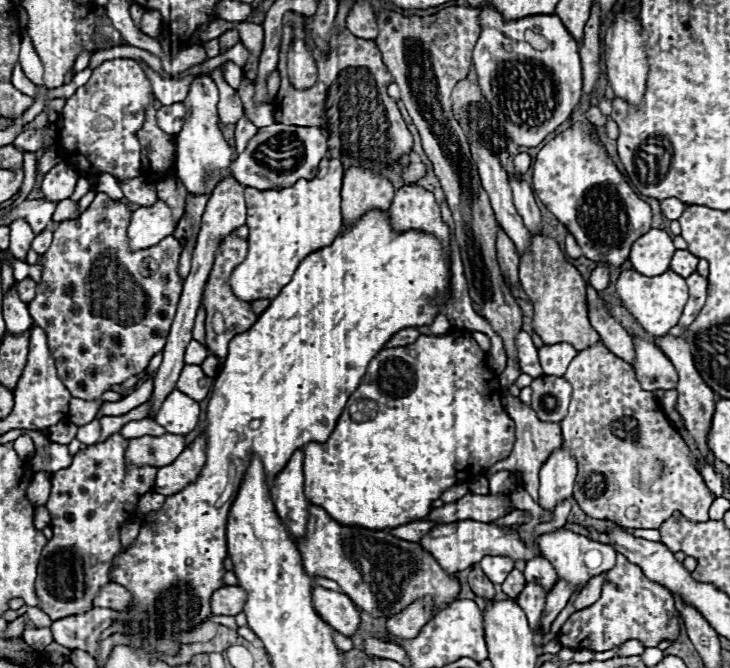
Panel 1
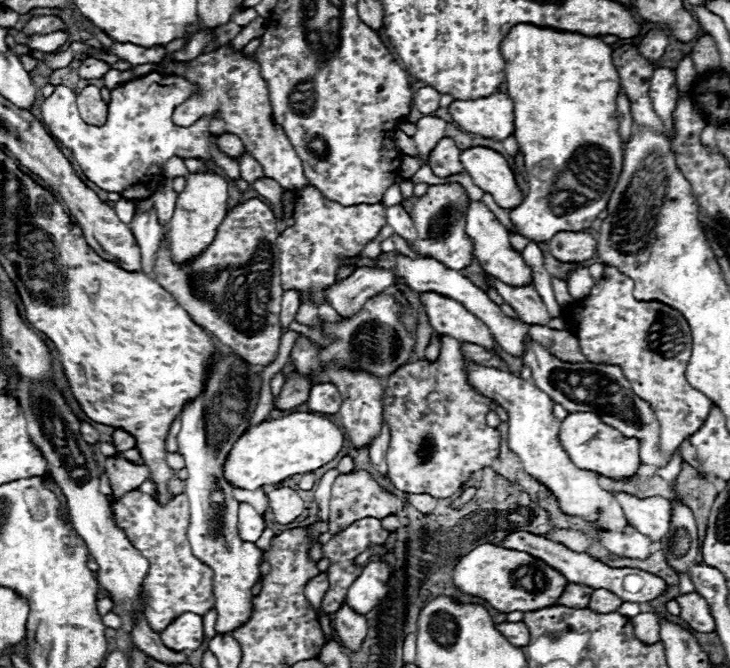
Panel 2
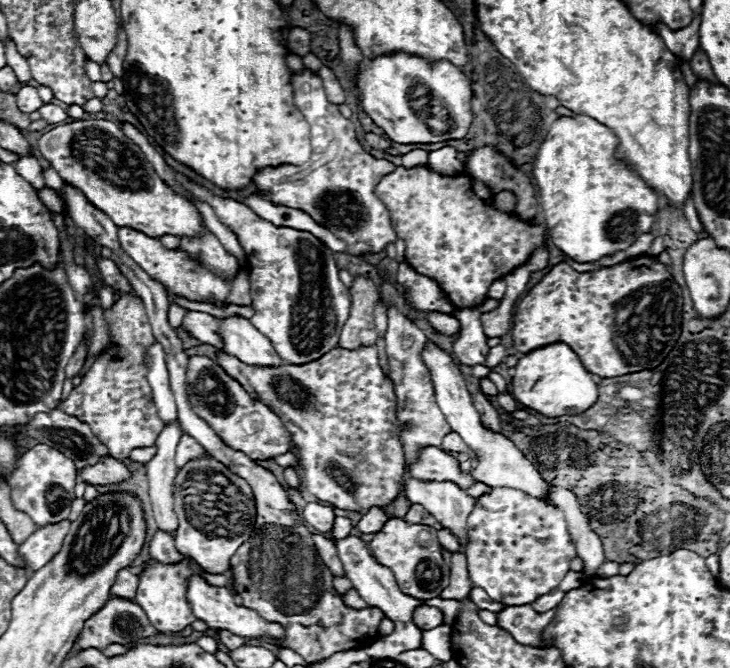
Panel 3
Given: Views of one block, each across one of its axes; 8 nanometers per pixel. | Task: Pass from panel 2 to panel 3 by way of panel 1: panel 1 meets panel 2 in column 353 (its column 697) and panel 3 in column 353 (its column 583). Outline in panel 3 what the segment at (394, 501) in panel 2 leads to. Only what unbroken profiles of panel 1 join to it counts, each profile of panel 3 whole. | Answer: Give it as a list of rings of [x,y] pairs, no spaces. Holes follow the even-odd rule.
[[[376,346],[358,350],[334,348],[334,352],[328,352],[310,364],[286,364],[280,368],[248,366],[222,350],[216,352],[214,360],[228,376],[238,380],[254,400],[266,404],[278,414],[296,442],[294,454],[300,460],[302,482],[312,496],[330,502],[336,508],[358,512],[366,512],[372,506],[382,508],[398,498],[404,480],[404,450],[396,420],[396,394],[392,380],[388,380],[378,366]]]

